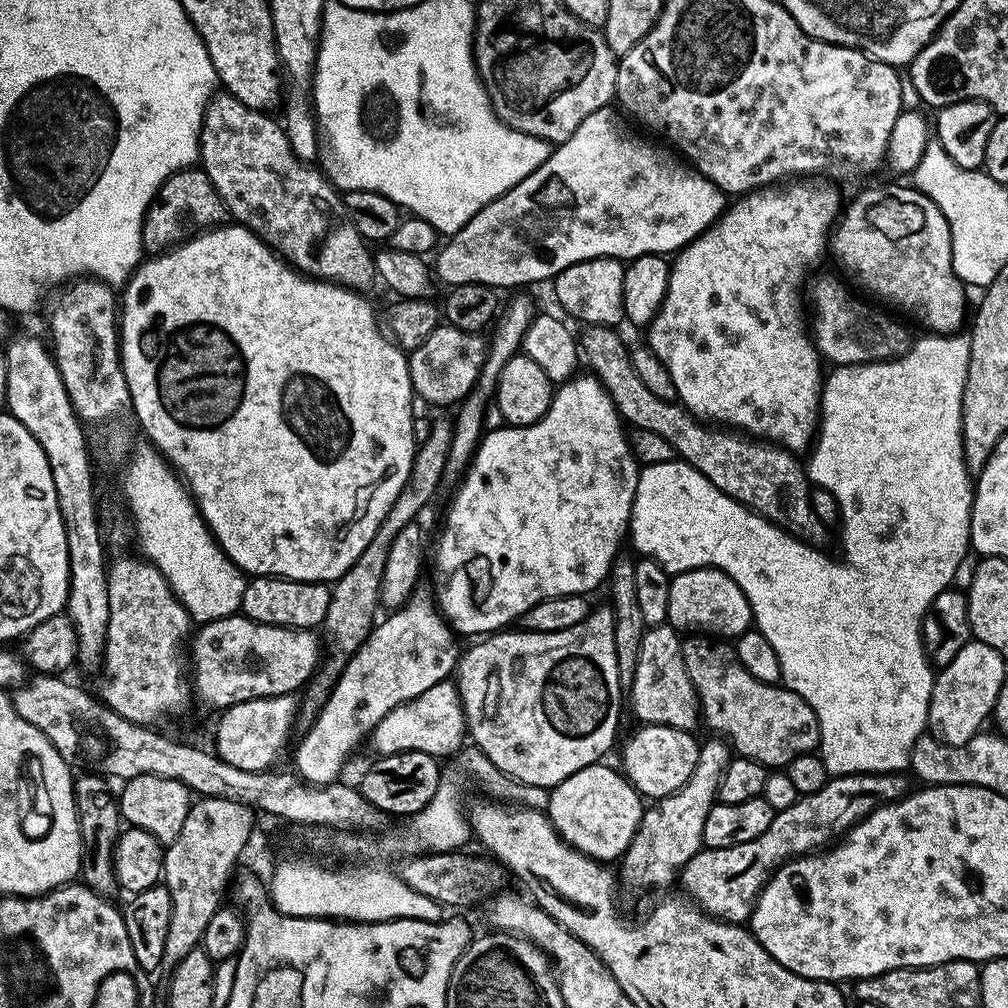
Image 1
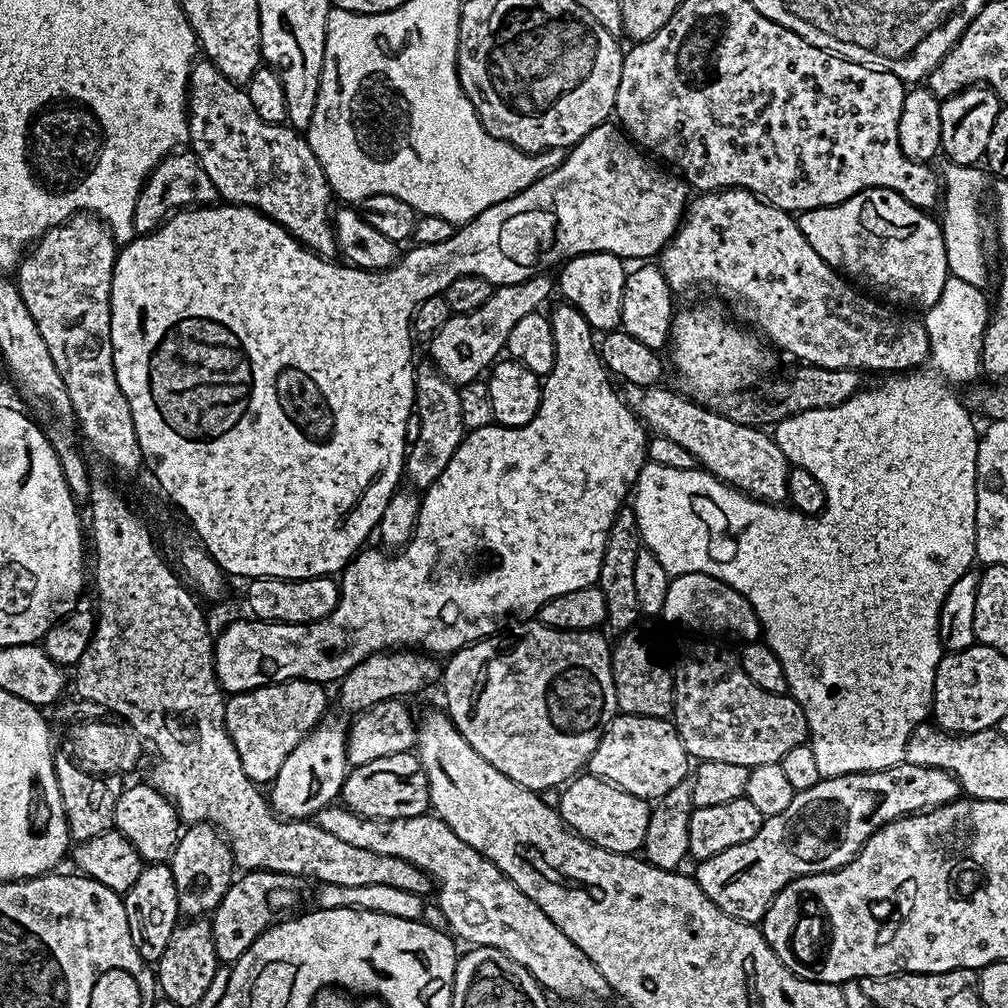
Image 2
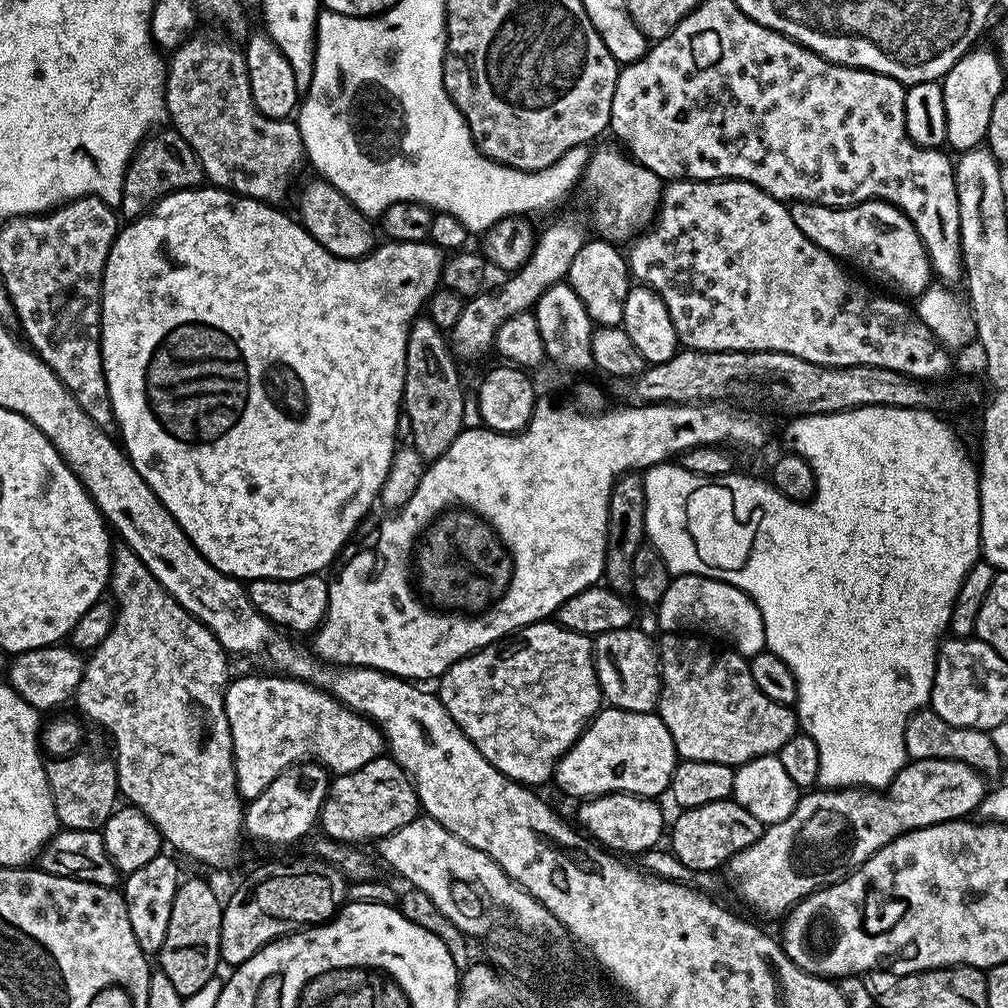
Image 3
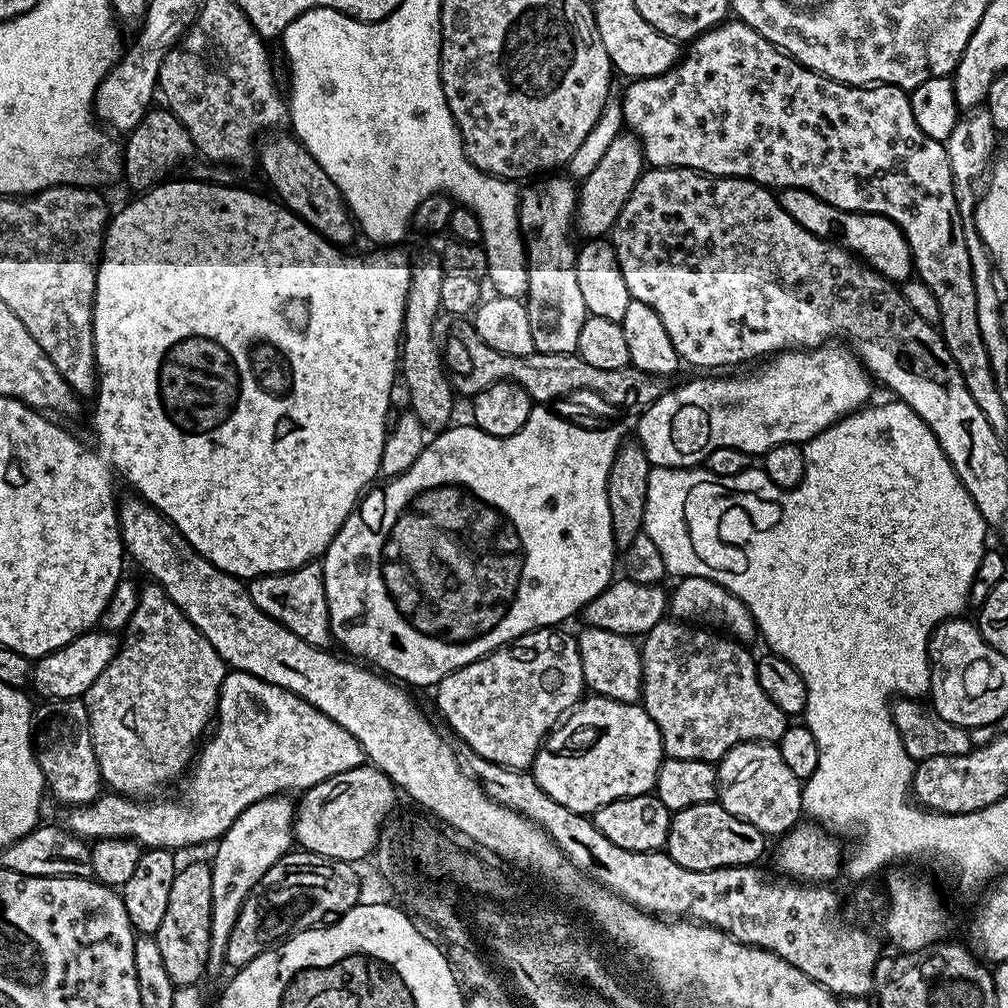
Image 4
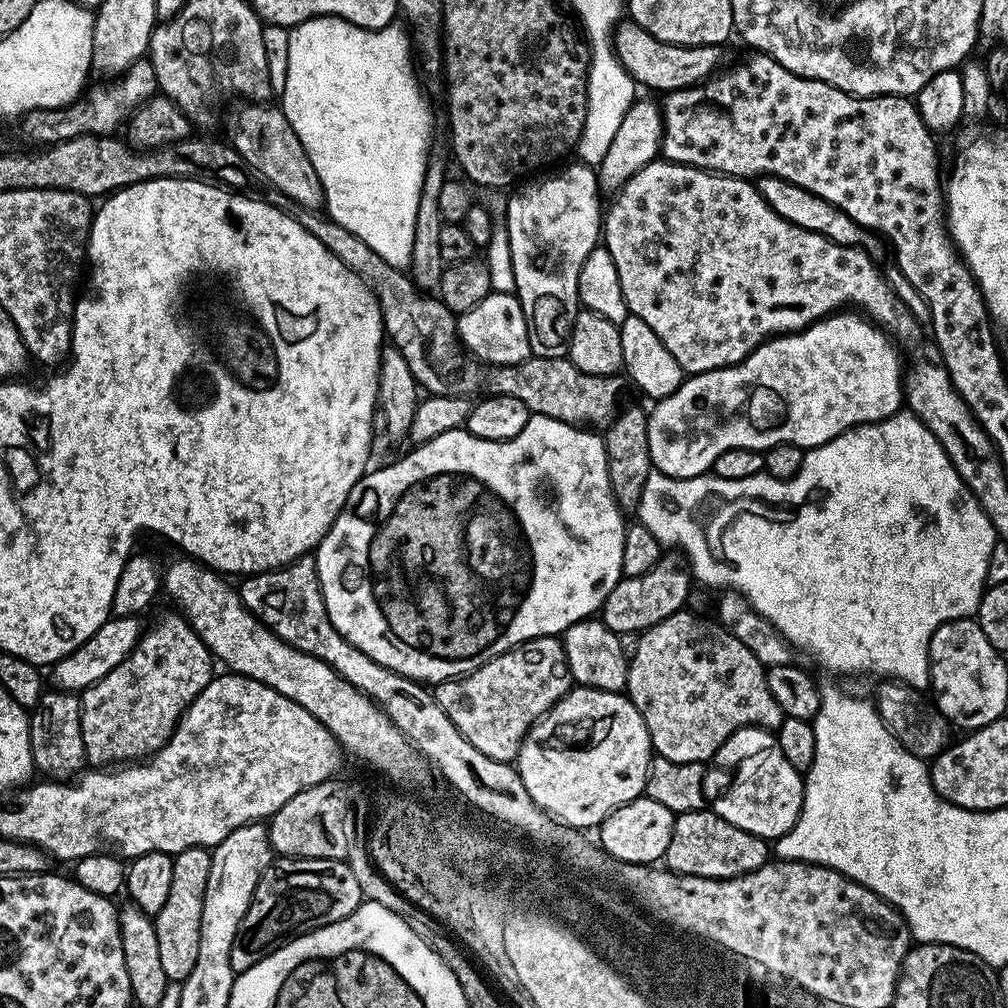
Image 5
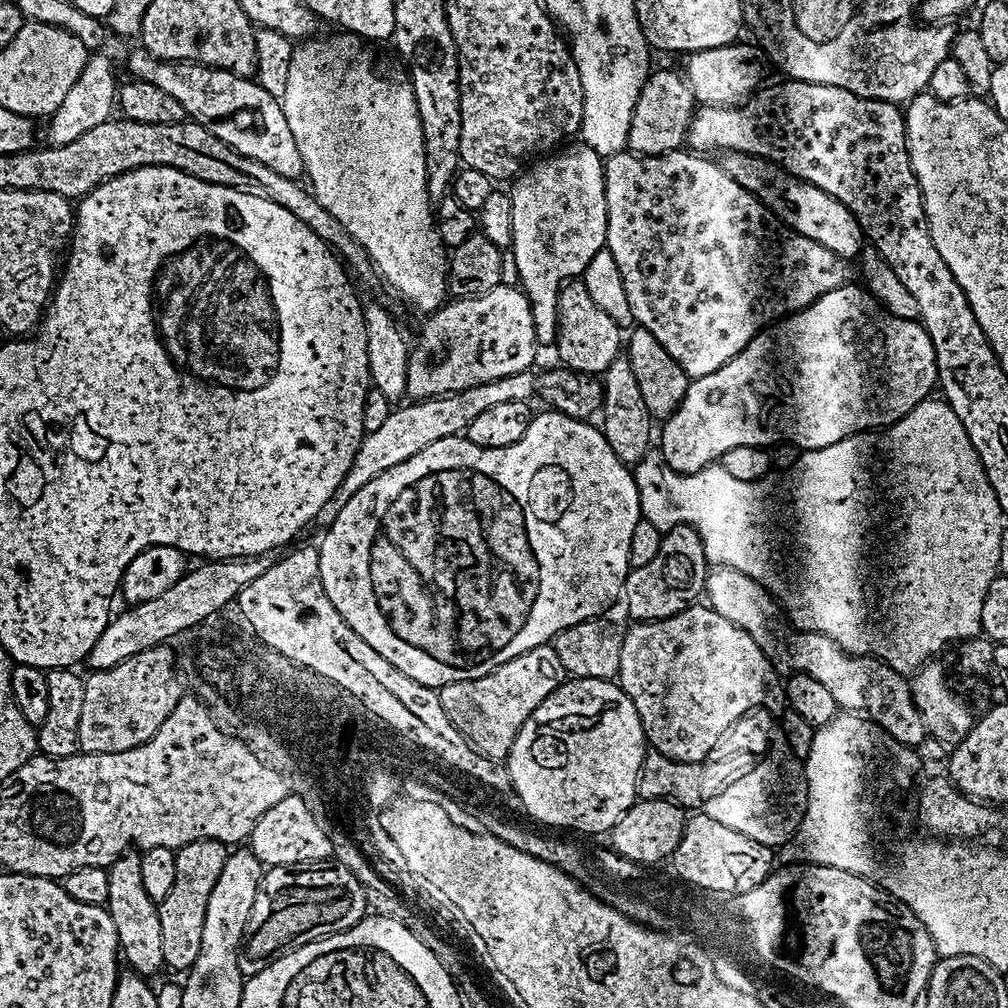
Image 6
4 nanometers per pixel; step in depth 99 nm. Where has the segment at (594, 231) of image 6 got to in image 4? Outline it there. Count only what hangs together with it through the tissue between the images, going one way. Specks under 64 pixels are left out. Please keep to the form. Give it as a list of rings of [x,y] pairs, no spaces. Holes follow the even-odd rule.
[[[552,174],[547,178],[537,179],[535,182],[529,183],[528,189],[523,189],[520,192],[520,231],[526,237],[526,260],[530,265],[528,268],[528,294],[526,297],[526,303],[528,306],[528,317],[530,318],[530,334],[534,338],[534,346],[538,352],[576,352],[578,346],[578,334],[582,334],[582,326],[584,325],[584,318],[588,315],[588,307],[582,302],[582,289],[578,287],[578,274],[576,273],[575,265],[576,254],[578,251],[577,245],[572,245],[572,240],[568,235],[574,232],[574,221],[578,216],[578,188],[567,175],[564,174]]]

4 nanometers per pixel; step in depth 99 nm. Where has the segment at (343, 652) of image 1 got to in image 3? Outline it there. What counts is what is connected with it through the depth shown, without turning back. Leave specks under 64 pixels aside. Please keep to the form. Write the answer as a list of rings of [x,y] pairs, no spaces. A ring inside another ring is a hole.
[[[420,314],[408,328],[406,338],[406,374],[404,375],[404,399],[402,410],[410,416],[411,447],[418,450],[420,457],[426,462],[437,460],[440,455],[458,438],[458,434],[465,427],[464,421],[464,388],[460,385],[460,372],[456,369],[457,361],[446,339],[445,333],[427,314]]]

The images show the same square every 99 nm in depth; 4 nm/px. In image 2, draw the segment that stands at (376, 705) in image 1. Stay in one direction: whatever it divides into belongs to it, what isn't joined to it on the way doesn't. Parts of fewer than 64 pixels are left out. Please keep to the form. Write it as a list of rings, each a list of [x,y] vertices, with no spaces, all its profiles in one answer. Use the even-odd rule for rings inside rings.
[[[392,650],[374,654],[354,666],[354,670],[350,670],[344,675],[344,679],[339,681],[340,704],[346,711],[352,712],[351,714],[359,714],[384,700],[409,698],[408,696],[441,679],[441,665],[436,665],[432,660],[435,659],[431,655],[421,654],[416,650]],[[325,715],[324,719],[311,728],[286,754],[286,762],[271,781],[270,803],[273,812],[286,820],[307,820],[315,817],[326,805],[333,803],[344,791],[344,779],[348,777],[348,729],[349,721],[340,716]]]

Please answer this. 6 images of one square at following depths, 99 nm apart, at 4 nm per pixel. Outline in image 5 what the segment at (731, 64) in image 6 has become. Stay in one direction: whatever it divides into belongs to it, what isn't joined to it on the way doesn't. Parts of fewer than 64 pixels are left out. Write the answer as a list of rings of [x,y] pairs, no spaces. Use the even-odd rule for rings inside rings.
[[[624,22],[614,33],[616,57],[622,66],[632,75],[637,85],[657,88],[660,94],[676,92],[680,88],[690,88],[711,77],[721,67],[721,49],[714,44],[667,44],[654,34],[642,30],[642,26]],[[717,67],[717,68],[716,68]],[[716,68],[716,69],[715,69]]]

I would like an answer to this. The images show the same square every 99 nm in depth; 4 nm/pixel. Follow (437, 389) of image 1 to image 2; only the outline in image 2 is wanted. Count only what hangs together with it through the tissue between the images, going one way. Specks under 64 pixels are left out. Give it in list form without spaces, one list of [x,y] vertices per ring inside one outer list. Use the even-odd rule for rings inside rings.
[[[537,274],[517,284],[493,287],[490,298],[486,298],[478,310],[454,314],[449,318],[446,326],[442,326],[442,330],[438,330],[438,334],[430,341],[430,360],[436,371],[457,386],[465,386],[480,375],[481,379],[507,349],[510,330],[514,330],[514,325],[526,318],[526,314],[541,311],[545,307],[543,304],[547,302],[548,295],[554,292],[553,277],[551,280],[548,276],[551,275]]]

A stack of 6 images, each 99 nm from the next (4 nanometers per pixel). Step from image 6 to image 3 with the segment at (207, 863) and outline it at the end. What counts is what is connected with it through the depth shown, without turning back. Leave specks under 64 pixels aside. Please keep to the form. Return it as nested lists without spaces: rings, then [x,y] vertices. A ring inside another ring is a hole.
[[[186,880],[177,887],[174,894],[174,906],[170,910],[170,926],[166,926],[166,942],[162,942],[158,953],[159,971],[164,972],[166,978],[170,978],[174,990],[178,990],[178,994],[183,997],[202,990],[202,986],[206,986],[206,982],[210,982],[210,978],[217,975],[216,967],[221,967],[220,939],[222,938],[222,914],[224,913],[221,897],[216,897],[215,890],[206,881]]]

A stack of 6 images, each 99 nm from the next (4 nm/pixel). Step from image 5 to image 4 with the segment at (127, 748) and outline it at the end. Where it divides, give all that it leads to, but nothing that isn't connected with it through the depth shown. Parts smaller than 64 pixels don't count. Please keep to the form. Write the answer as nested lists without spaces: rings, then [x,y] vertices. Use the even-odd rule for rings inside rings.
[[[148,582],[140,588],[140,601],[134,610],[134,618],[130,618],[124,638],[110,666],[98,674],[83,701],[88,707],[88,729],[92,731],[101,781],[107,787],[109,784],[113,793],[140,798],[143,792],[152,792],[189,771],[194,760],[194,749],[201,743],[216,716],[226,665],[214,646],[210,646],[208,639],[155,582]]]

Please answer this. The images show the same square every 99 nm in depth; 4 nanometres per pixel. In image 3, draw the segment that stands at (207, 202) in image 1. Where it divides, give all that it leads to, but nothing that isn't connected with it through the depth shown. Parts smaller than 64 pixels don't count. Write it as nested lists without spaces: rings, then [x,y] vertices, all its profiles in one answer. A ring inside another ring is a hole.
[[[175,130],[157,131],[139,144],[122,182],[122,198],[118,212],[125,221],[131,222],[149,212],[163,196],[181,192],[187,188],[198,188],[205,183],[204,167],[194,150]]]

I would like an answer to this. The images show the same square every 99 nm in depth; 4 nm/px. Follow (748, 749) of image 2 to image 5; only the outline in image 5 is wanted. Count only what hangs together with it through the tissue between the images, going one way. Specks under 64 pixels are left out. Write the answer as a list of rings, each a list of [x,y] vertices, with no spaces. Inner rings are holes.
[[[681,610],[679,612],[675,612],[674,614],[670,614],[670,618],[666,618],[662,622],[658,622],[655,626],[648,628],[645,632],[639,633],[637,640],[640,641],[638,641],[636,644],[636,653],[633,651],[628,661],[628,687],[626,689],[626,695],[628,699],[631,700],[632,705],[642,714],[642,718],[646,722],[646,730],[648,731],[650,738],[652,739],[652,746],[655,755],[661,756],[662,758],[670,758],[670,762],[694,762],[695,764],[708,762],[708,759],[710,759],[711,756],[714,755],[715,752],[718,751],[719,748],[722,747],[723,744],[726,743],[727,740],[730,739],[731,736],[739,730],[739,728],[748,728],[751,726],[751,724],[757,724],[757,726],[760,728],[772,728],[771,730],[776,730],[779,729],[780,723],[783,722],[785,718],[782,706],[778,706],[778,702],[774,702],[774,694],[770,694],[770,686],[768,685],[768,673],[766,671],[765,665],[760,664],[758,662],[758,658],[754,658],[754,654],[750,650],[746,650],[746,646],[742,646],[742,642],[738,642],[738,638],[734,638],[734,634],[730,634],[728,631],[726,631],[723,624],[717,622],[715,619],[712,619],[713,621],[707,620],[706,617],[700,615],[704,614],[697,614],[692,610]]]

